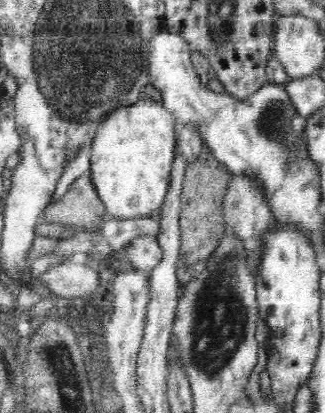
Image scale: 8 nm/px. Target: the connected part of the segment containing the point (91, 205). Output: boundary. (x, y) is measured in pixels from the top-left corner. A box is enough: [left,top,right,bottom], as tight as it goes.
[41,171,108,232]

